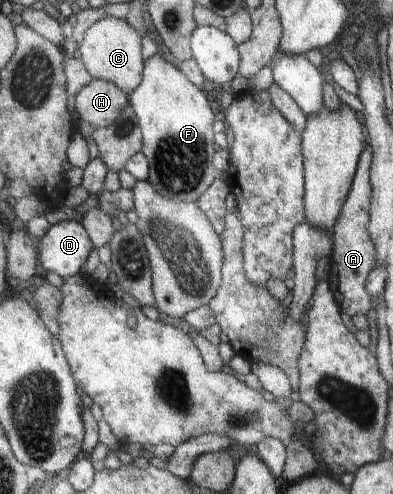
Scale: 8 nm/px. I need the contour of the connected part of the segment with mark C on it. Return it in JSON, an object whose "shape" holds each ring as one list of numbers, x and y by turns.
{"shape":[[107,16,93,23,84,33,78,44,80,59,85,63,91,78,111,81,130,95,144,77,146,61,143,58,141,37,126,19]]}

